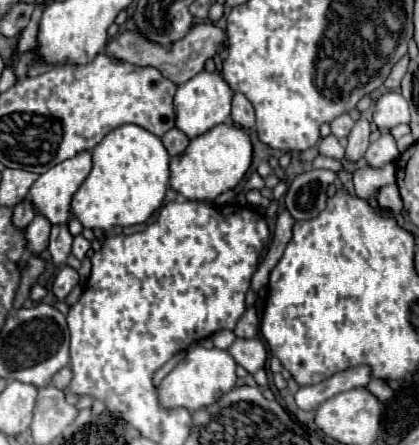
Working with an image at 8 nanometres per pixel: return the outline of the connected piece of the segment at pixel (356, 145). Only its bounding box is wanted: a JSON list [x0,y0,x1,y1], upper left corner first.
[346,118,370,162]

